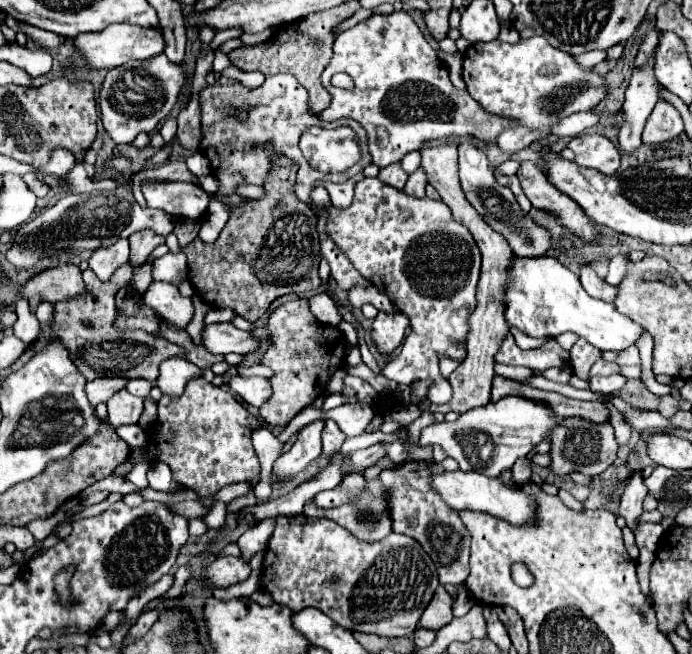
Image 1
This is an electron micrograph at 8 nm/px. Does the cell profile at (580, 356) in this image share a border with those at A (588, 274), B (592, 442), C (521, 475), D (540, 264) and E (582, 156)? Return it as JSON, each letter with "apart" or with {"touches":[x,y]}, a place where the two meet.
{"A":"apart","B":"apart","C":"apart","D":{"touches":[591,344]},"E":"apart"}

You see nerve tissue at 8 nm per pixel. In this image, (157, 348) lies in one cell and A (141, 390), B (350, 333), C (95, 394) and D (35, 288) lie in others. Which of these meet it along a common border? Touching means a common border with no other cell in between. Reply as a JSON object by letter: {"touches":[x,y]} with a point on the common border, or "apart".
{"A":{"touches":[144,378]},"B":"apart","C":{"touches":[109,376]},"D":{"touches":[77,295]}}

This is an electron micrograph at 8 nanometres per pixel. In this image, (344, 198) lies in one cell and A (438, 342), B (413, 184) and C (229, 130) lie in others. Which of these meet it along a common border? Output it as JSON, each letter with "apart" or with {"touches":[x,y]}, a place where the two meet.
{"A":{"touches":[351,200]},"B":"apart","C":{"touches":[340,182]}}

